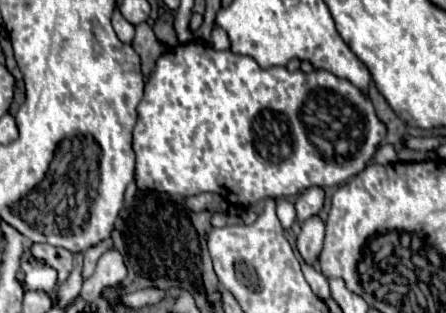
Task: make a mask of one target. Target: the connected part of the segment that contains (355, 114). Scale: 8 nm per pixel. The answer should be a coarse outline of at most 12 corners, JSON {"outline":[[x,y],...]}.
{"outline":[[203,42],[165,52],[137,188],[251,208],[341,186],[367,92]]}

